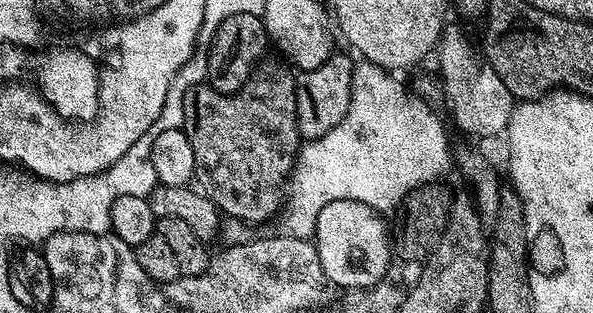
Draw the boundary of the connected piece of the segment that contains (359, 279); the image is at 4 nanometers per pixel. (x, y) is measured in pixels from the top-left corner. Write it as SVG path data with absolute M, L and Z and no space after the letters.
M338 199L322 207L316 224L314 244L318 251L318 259L322 259L322 269L341 290L352 288L368 291L371 290L368 289L371 285L379 286L387 278L384 276L387 275L388 268L392 265L392 241L388 238L388 225L380 217L383 216L366 203L350 199Z

